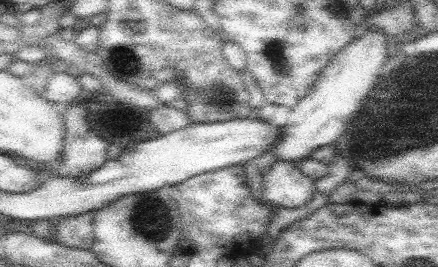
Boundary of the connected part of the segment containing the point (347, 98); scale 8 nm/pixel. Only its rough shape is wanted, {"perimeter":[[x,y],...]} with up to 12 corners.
{"perimeter":[[368,28],[331,58],[274,147],[298,164],[345,131],[391,49]]}

